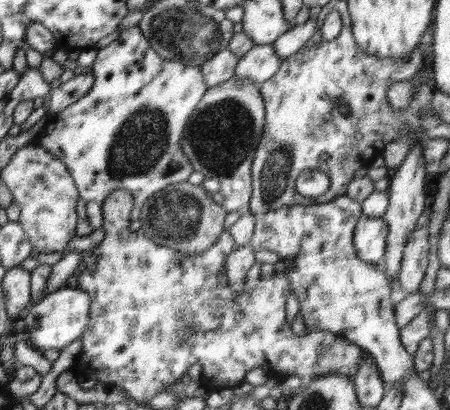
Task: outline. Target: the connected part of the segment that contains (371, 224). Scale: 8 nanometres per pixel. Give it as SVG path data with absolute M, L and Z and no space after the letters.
M361 215L354 230L357 258L364 263L381 264L386 249L387 223L382 217Z

